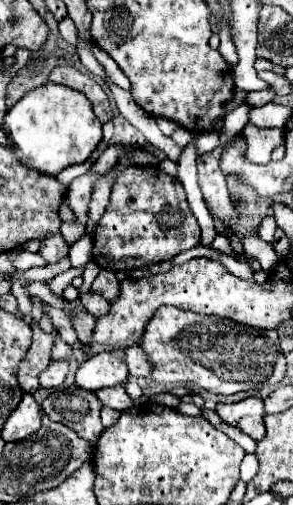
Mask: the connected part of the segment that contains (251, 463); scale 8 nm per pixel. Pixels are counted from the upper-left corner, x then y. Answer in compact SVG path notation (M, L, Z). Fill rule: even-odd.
M245 455L243 463L241 463L241 481L249 483L249 481L255 477L257 469L259 469L259 465L257 465L257 457L255 457L255 455Z

